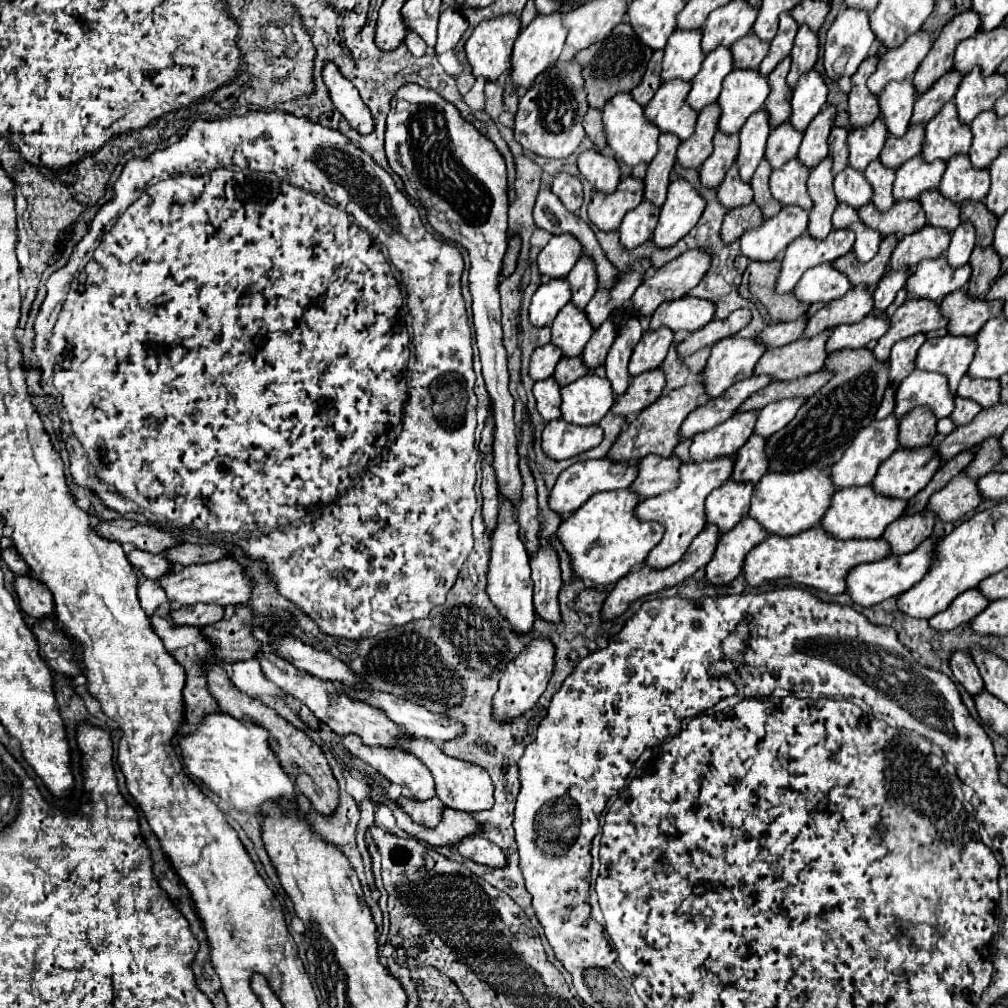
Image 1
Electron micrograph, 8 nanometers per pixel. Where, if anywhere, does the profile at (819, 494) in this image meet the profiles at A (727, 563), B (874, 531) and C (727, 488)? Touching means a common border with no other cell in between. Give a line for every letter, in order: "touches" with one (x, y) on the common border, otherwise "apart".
A: touches (759, 523)
B: touches (827, 508)
C: touches (750, 499)

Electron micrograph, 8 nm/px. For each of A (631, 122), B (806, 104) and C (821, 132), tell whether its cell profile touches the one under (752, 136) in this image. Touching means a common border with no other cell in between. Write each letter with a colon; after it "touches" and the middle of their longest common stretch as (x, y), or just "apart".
A: apart
B: apart
C: apart

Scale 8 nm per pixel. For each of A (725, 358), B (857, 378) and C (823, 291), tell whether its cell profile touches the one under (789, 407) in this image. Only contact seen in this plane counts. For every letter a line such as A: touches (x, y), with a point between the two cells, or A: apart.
A: apart
B: touches (787, 422)
C: apart

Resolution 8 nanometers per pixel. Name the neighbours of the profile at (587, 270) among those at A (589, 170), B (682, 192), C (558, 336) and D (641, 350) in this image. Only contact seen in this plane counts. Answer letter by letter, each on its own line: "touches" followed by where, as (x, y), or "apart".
A: apart
B: apart
C: touches (576, 306)
D: apart

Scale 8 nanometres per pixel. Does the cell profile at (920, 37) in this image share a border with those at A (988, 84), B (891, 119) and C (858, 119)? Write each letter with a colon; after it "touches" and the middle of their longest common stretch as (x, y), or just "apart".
A: apart
B: touches (895, 81)
C: touches (868, 79)

